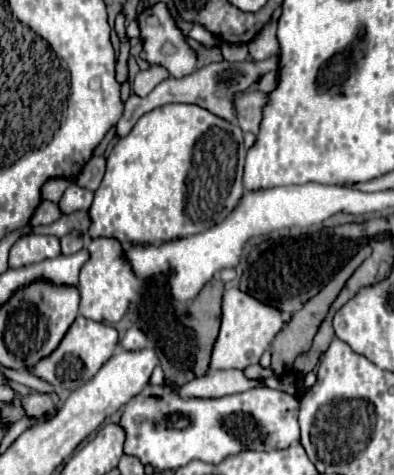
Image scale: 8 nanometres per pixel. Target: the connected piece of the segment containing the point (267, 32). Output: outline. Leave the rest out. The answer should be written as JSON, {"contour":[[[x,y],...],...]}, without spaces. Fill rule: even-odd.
{"contour":[[[270,20],[268,26],[248,44],[250,56],[254,60],[264,60],[272,54],[278,54],[278,40],[276,40],[276,20]]]}

